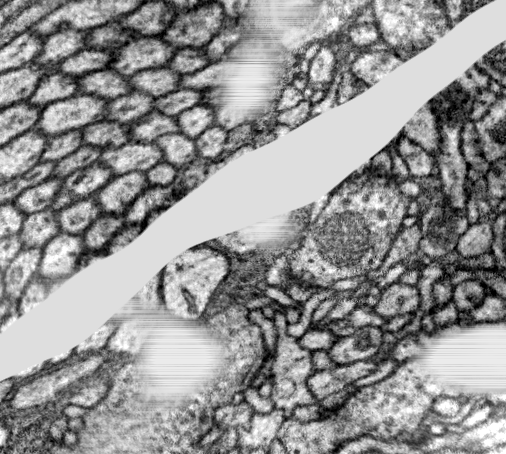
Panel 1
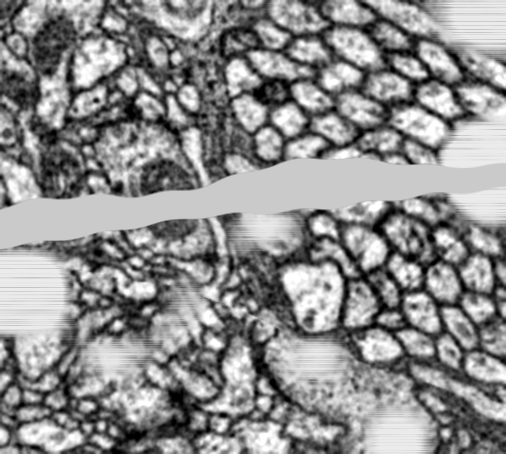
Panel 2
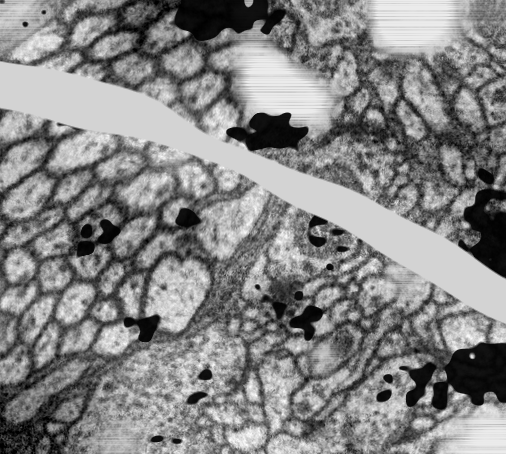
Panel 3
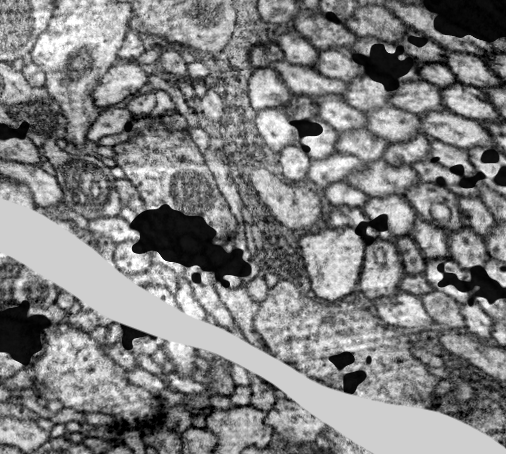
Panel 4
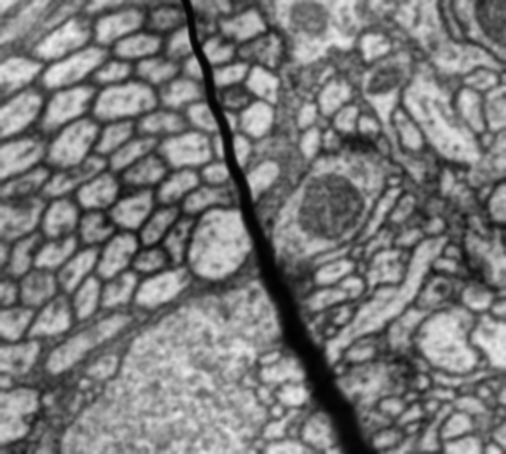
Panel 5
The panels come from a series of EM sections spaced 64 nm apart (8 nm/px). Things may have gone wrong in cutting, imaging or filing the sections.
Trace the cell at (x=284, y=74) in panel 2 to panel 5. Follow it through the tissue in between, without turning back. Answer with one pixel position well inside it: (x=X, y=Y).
(x=225, y=75)

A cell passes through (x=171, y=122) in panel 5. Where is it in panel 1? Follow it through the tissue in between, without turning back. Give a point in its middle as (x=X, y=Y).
(x=107, y=134)

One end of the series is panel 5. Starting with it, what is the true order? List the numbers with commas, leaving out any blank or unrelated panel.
5, 3, 1, 2, 4

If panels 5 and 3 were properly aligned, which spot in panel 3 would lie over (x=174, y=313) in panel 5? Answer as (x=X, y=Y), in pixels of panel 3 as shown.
(x=136, y=356)

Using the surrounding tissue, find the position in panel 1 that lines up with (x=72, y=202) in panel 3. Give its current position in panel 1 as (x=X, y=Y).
(x=70, y=154)

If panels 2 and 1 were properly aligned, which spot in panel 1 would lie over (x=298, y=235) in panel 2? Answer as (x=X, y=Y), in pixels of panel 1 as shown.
(x=182, y=186)

